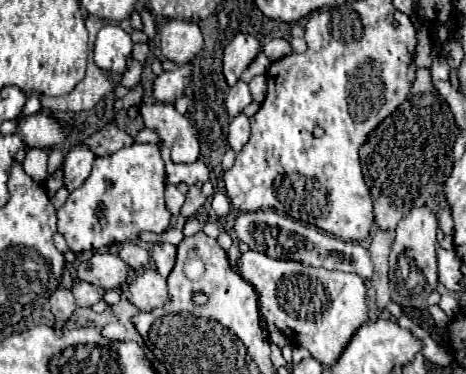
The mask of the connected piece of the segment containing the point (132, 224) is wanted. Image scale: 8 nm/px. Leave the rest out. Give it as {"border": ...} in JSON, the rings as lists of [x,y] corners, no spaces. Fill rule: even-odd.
{"border":[[[133,142],[109,158],[97,158],[89,178],[73,190],[67,202],[57,210],[59,234],[67,240],[71,252],[99,250],[111,244],[137,242],[139,232],[165,232],[171,214],[165,208],[165,164],[159,144]]]}

